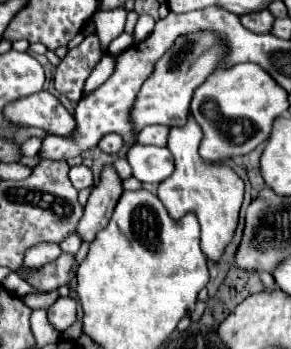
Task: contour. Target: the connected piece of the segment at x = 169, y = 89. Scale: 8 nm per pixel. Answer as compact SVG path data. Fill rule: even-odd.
M211 32L179 36L179 40L175 40L175 44L159 58L137 96L135 108L131 112L135 130L141 130L149 124L183 126L187 122L193 90L203 84L203 80L217 68L219 60L223 60L223 52L227 52L227 48L223 48L223 40L219 40L219 36L211 36Z

